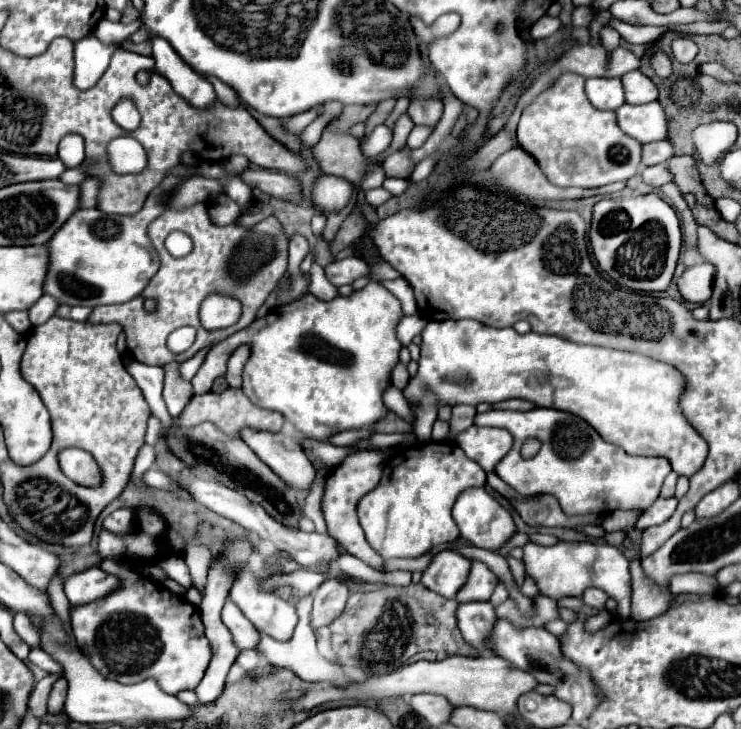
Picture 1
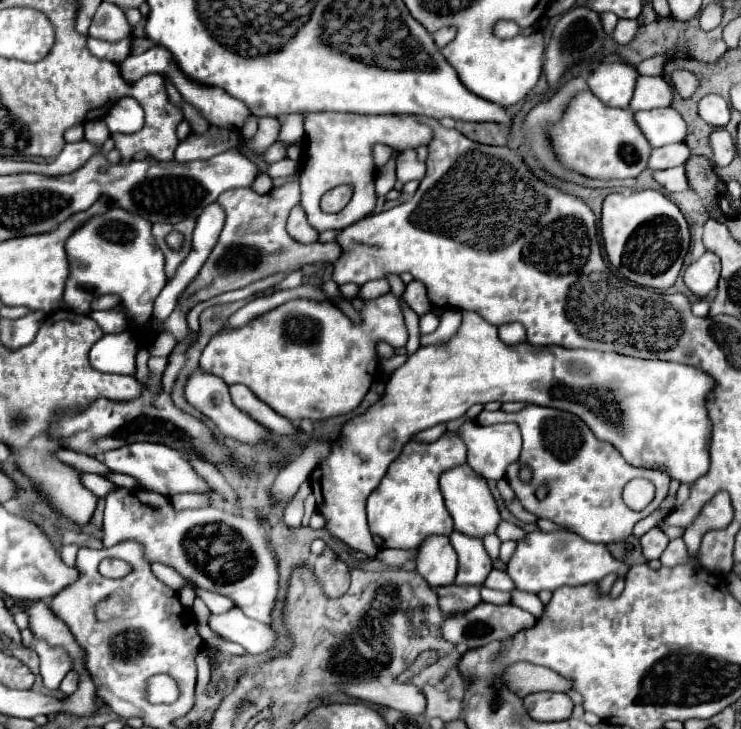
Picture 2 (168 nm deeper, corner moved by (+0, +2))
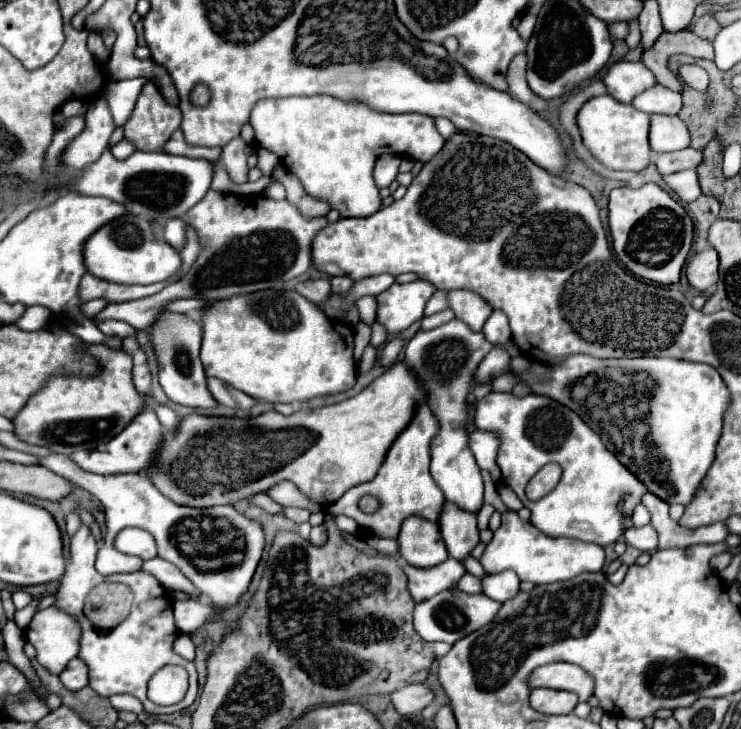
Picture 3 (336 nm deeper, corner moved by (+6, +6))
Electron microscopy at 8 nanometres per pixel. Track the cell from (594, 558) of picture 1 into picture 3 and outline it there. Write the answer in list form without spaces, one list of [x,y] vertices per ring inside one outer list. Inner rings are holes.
[[[515,511],[503,513],[501,527],[493,533],[491,543],[485,547],[481,565],[487,573],[503,573],[513,569],[521,581],[531,581],[535,585],[547,585],[555,581],[567,581],[579,573],[597,573],[603,569],[605,553],[603,547],[573,541],[569,537],[547,537],[529,521],[521,521]]]

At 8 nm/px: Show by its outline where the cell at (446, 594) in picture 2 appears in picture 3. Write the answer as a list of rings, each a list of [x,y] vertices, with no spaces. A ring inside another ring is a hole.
[[[447,559],[445,563],[431,569],[417,569],[407,565],[405,573],[409,577],[409,593],[415,601],[425,601],[443,589],[455,589],[459,579],[467,573],[463,563]]]

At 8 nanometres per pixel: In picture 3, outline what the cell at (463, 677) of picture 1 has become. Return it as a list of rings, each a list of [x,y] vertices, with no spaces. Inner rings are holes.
[[[549,663],[541,665],[535,671],[531,671],[531,677],[527,679],[531,689],[551,688],[573,691],[581,697],[581,701],[587,701],[593,693],[593,679],[587,675],[581,667],[573,663]]]

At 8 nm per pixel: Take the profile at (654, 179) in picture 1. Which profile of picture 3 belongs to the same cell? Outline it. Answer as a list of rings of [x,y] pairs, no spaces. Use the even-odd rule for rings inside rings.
[[[685,169],[685,171],[679,171],[679,173],[671,173],[671,175],[663,177],[663,181],[675,191],[675,195],[683,203],[695,201],[701,195],[699,181],[697,181],[697,173],[693,169]]]

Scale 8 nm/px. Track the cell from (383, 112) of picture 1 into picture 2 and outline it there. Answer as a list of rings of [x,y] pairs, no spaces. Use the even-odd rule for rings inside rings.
[[[375,144],[373,146],[373,158],[375,165],[378,168],[382,168],[388,162],[392,151],[392,148],[389,146]]]

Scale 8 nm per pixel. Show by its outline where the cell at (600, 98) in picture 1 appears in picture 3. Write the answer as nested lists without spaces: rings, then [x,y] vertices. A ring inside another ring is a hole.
[[[617,61],[613,63],[601,79],[607,87],[607,93],[621,103],[631,103],[635,95],[655,85],[653,73],[643,63]]]

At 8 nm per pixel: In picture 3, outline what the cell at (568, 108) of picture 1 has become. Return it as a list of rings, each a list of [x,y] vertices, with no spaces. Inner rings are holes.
[[[599,95],[583,103],[577,113],[577,127],[583,137],[583,145],[589,153],[609,169],[641,171],[651,163],[651,147],[647,141],[649,115],[637,111],[633,105],[615,101],[609,95]]]

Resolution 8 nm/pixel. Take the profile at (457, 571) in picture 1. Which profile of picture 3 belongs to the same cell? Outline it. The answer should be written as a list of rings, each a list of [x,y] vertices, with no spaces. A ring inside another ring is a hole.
[[[409,517],[401,525],[397,537],[399,553],[405,561],[419,569],[429,569],[447,561],[447,549],[441,541],[439,525],[421,517]]]

